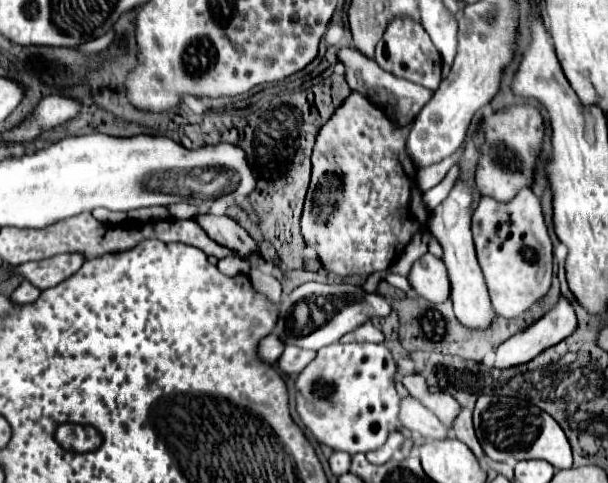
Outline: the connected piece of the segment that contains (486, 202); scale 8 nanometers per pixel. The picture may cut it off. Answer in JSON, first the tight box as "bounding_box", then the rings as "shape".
{"bounding_box":[472,187,552,317],"shape":[[[522,187],[508,203],[482,195],[474,211],[472,235],[490,301],[498,315],[518,317],[546,295],[552,279],[552,241],[544,225],[540,201],[530,187]]]}

